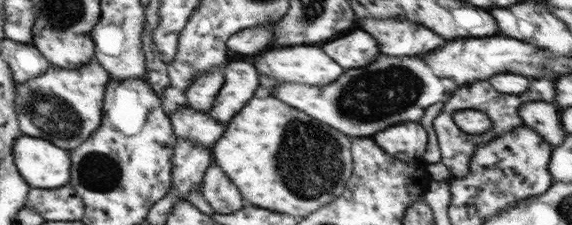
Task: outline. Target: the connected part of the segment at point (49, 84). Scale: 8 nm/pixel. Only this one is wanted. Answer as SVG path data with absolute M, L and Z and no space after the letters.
M96 59L78 69L50 65L50 69L24 84L17 84L17 114L24 135L50 140L66 150L80 147L102 123L104 87L109 72Z

